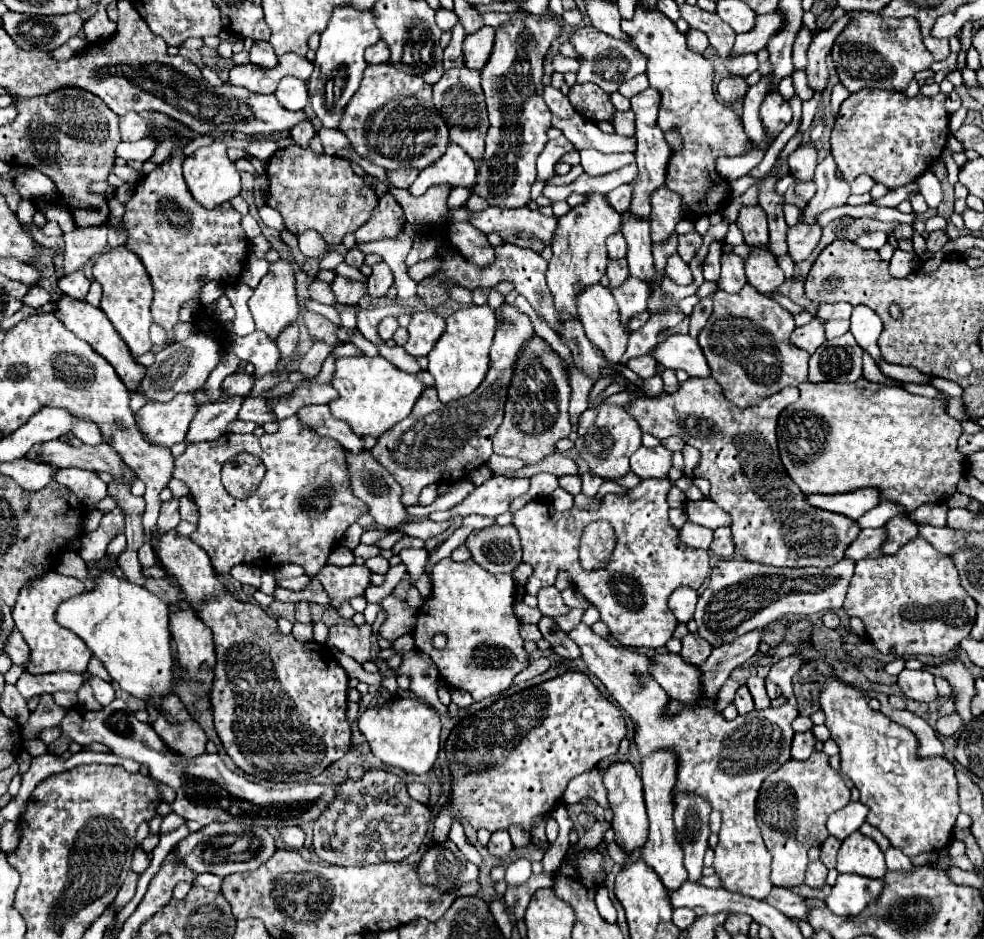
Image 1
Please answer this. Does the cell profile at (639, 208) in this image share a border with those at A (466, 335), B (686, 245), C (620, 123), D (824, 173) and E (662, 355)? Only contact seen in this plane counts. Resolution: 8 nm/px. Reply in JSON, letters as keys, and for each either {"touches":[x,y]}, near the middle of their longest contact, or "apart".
{"A":"apart","B":"apart","C":{"touches":[634,121]},"D":"apart","E":"apart"}

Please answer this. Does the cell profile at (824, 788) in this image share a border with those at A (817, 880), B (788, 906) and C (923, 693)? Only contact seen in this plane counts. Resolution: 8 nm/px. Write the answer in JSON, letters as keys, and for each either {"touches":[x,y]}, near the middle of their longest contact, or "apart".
{"A":{"touches":[805,872]},"B":{"touches":[782,887]},"C":"apart"}

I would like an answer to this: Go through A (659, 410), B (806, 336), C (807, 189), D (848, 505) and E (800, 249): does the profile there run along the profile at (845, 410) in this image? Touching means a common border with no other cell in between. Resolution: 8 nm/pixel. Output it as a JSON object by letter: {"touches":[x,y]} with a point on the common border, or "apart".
{"A":{"touches":[778,448]},"B":"apart","C":"apart","D":{"touches":[850,491]},"E":"apart"}

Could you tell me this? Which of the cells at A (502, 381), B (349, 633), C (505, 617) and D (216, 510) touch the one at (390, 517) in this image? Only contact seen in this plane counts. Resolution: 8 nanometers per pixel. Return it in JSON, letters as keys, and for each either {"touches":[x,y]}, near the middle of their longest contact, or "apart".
{"A":{"touches":[390,475]},"B":"apart","C":"apart","D":{"touches":[347,483]}}

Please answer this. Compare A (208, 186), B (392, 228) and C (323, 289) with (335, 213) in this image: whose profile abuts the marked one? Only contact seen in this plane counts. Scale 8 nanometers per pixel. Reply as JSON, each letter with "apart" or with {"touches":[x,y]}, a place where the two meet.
{"A":"apart","B":{"touches":[370,217]},"C":"apart"}

